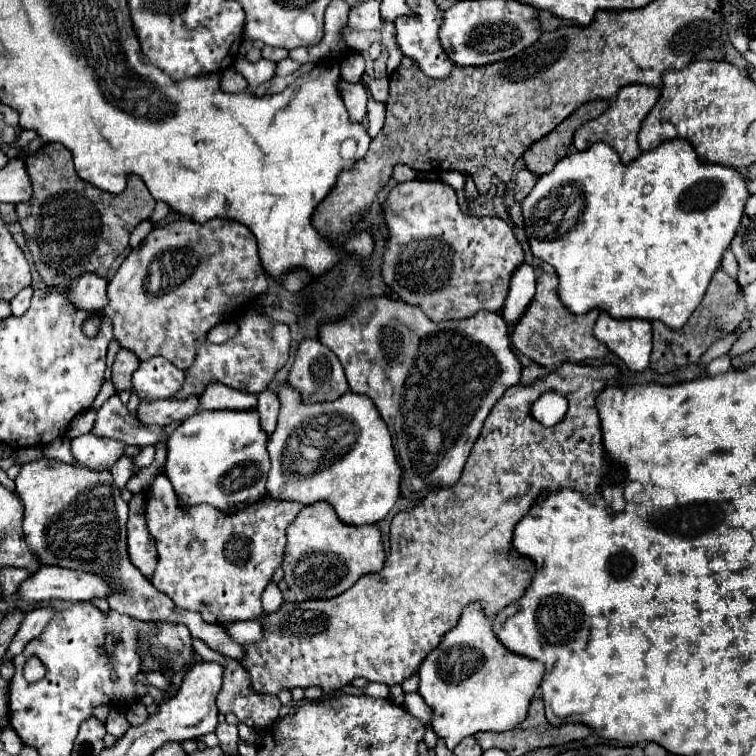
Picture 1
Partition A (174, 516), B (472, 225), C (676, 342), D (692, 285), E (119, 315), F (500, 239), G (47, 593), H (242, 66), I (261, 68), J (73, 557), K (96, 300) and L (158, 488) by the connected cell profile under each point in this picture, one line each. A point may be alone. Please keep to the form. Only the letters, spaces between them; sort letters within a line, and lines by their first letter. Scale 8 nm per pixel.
A L
B F
C
D
E
G
H I
J
K

